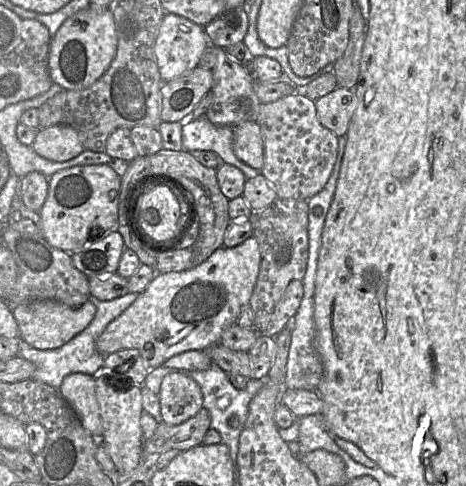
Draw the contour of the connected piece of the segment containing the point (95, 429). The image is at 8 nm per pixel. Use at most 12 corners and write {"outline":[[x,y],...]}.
{"outline":[[64,377],[59,393],[83,427],[102,436],[95,379]]}

